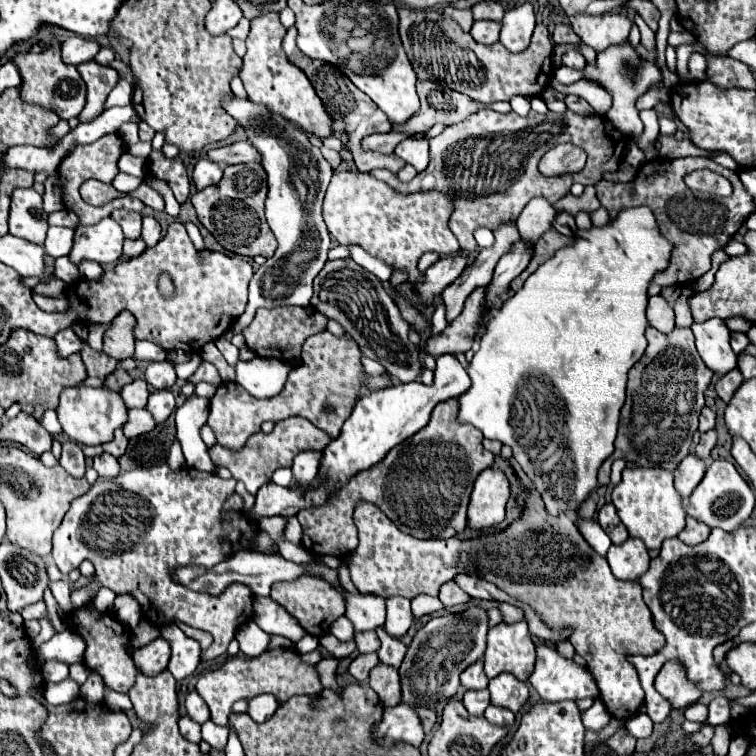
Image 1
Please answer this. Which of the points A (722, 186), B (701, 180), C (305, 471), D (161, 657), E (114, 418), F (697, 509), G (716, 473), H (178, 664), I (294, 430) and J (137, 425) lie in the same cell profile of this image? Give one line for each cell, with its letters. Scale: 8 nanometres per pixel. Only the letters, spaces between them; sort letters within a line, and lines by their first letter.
A B
C
D
E
F G
H
I
J

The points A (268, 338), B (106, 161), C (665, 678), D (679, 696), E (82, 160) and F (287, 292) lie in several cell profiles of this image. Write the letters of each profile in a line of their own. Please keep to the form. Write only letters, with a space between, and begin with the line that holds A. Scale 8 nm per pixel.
A
B E
C D
F

